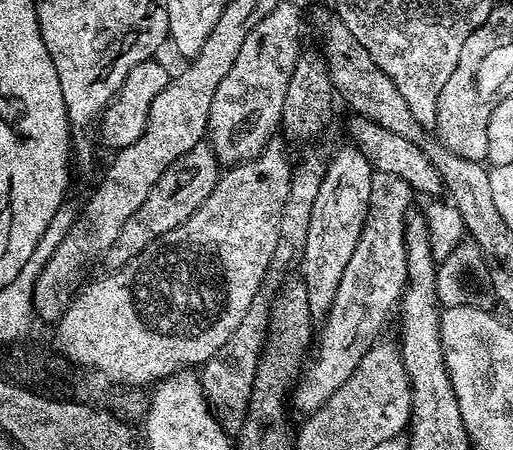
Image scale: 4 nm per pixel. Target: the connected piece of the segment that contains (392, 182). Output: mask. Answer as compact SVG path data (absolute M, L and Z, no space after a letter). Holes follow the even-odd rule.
M372 171L371 193L367 217L363 223L353 258L341 274L341 286L330 308L325 313L323 325L318 325L313 340L315 357L307 364L303 377L298 377L293 388L293 404L310 414L318 410L331 394L357 368L361 358L380 339L379 331L391 312L391 307L400 303L407 287L407 255L405 254L405 226L407 214L412 211L413 189L397 176ZM299 384L299 385L298 385Z

